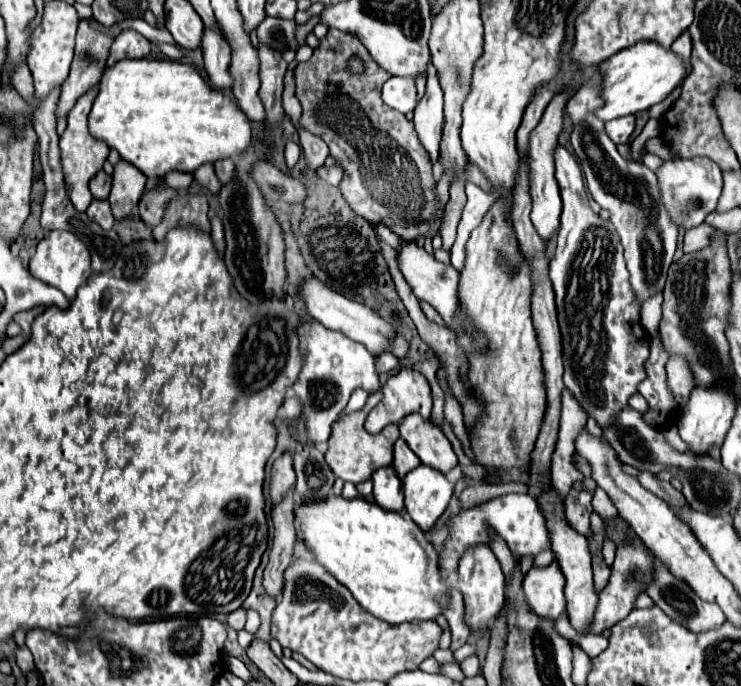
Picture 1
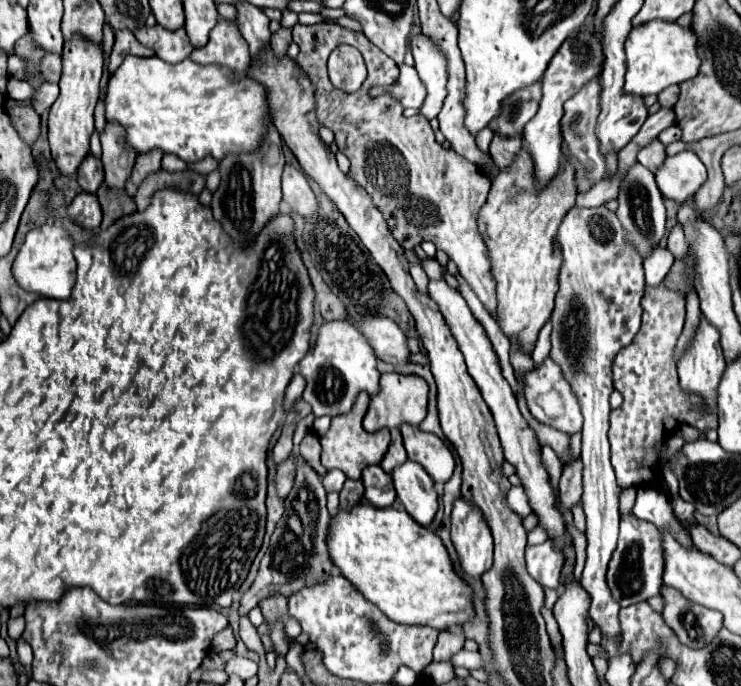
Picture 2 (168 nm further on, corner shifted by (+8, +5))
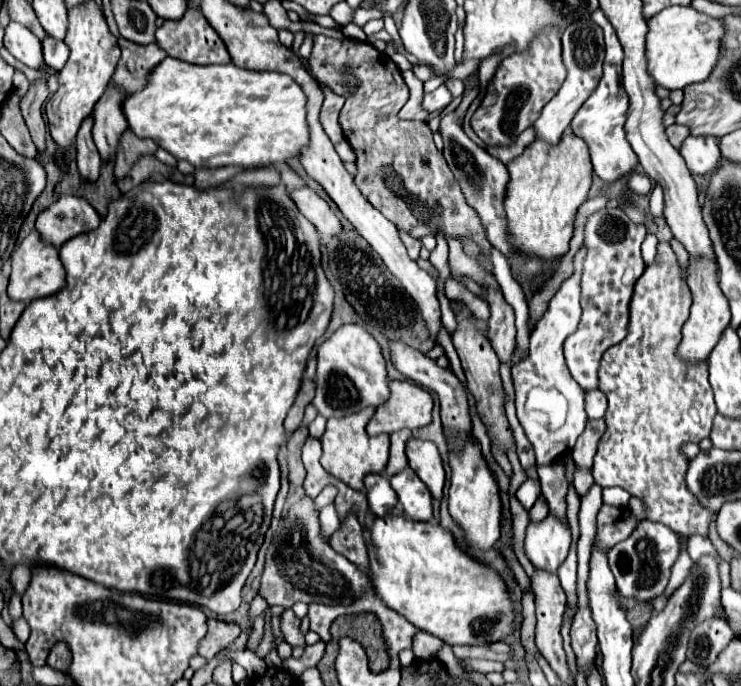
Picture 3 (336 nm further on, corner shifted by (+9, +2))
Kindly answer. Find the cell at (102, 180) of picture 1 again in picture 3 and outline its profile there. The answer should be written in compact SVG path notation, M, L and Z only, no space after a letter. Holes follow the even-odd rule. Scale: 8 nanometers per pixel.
M89 116L89 120L81 124L77 134L77 166L83 182L95 182L101 170L101 158L91 138L91 126L93 126L93 118Z

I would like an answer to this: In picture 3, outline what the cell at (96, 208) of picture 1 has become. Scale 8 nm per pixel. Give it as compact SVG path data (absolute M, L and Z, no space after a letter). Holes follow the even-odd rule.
M61 196L55 204L39 214L35 228L43 240L61 248L67 240L95 230L99 222L99 214L85 198Z

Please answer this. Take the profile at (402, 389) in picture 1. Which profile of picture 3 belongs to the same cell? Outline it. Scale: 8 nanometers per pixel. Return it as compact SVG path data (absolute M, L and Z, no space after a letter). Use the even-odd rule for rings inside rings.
M391 380L389 390L389 400L377 408L367 424L369 436L393 434L403 428L415 430L431 422L433 398L425 388L407 380Z

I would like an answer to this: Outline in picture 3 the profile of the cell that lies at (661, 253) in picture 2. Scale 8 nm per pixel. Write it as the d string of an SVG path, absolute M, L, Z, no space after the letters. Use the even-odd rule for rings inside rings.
M647 234L641 250L643 250L643 262L649 268L655 262L655 256L657 256L657 238L653 234Z

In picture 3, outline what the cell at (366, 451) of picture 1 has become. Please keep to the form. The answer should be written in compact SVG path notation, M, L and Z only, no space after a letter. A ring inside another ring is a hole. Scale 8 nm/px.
M367 406L357 414L351 414L351 416L339 418L339 420L327 420L327 430L321 436L321 444L323 444L321 466L353 490L363 490L365 474L383 472L387 458L389 458L389 436L379 434L379 436L371 438L365 432L365 426L373 414L375 414L375 408Z

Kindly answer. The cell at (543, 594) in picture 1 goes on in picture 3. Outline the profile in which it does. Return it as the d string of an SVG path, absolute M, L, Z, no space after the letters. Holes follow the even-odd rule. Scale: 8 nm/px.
M547 516L539 524L527 526L525 536L525 554L529 562L551 574L557 574L561 562L565 562L567 550L571 544L571 532L557 518Z

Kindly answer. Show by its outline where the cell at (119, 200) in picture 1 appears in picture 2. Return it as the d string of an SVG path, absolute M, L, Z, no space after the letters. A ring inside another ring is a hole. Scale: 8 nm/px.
M106 121L104 133L100 133L100 143L102 143L100 159L104 163L104 173L106 173L104 183L112 189L124 189L124 181L128 179L136 161L136 153L120 145L120 137L124 137L124 129L120 129L120 125L112 125L112 121Z

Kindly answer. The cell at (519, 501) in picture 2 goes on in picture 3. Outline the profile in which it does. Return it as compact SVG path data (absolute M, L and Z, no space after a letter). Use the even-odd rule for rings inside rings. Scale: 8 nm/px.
M525 480L521 486L519 486L519 490L517 490L517 500L523 504L523 508L525 510L531 510L531 506L533 506L533 502L537 500L537 496L541 494L541 488L539 488L539 482L533 482L533 480Z

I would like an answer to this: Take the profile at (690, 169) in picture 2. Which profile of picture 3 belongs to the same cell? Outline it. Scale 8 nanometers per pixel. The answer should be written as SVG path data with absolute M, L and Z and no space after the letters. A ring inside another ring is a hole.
M689 136L679 148L691 174L707 174L719 166L719 144L713 136Z

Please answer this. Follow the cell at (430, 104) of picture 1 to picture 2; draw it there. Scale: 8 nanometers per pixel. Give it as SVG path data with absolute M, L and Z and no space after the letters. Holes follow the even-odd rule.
M422 33L410 37L410 51L416 61L414 67L428 89L428 97L420 107L420 115L432 119L440 113L444 97L448 95L448 71L444 65L444 53L440 53L440 49L436 49L436 45L432 45L432 41L428 41L428 37L424 37Z

